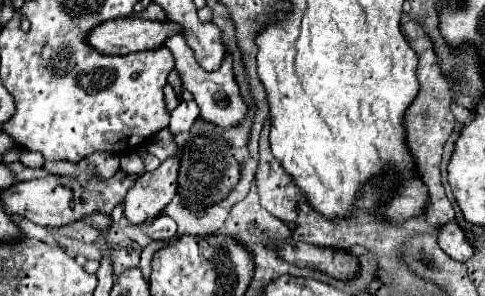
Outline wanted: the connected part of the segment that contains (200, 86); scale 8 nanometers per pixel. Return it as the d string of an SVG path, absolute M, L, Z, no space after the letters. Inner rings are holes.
M174 33L172 37L166 39L164 45L172 51L174 61L176 61L176 71L180 73L180 79L182 79L182 87L188 89L194 95L194 101L200 107L200 117L206 119L206 121L210 121L210 123L216 123L220 127L238 125L242 121L244 113L246 113L246 103L242 101L238 85L234 83L231 56L228 54L225 55L218 71L206 73L206 71L198 69L194 53L192 53L192 49L188 47L188 43L184 39L184 33Z

